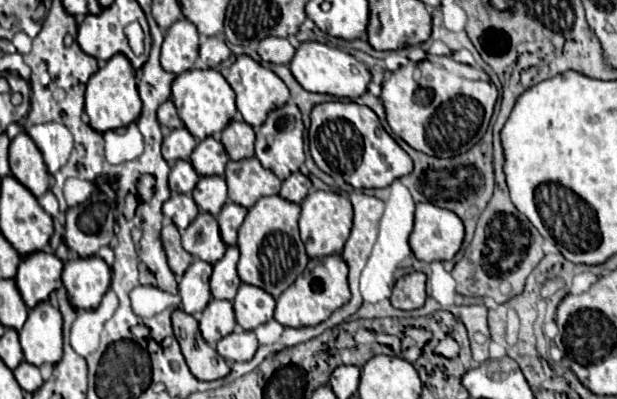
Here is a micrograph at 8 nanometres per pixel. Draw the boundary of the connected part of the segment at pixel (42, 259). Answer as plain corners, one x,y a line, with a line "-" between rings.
34,251
30,255
24,255
18,273
16,273
16,285
22,293
24,303
32,309
38,301
46,301
58,285
62,285
62,267
64,263
54,255
46,251

